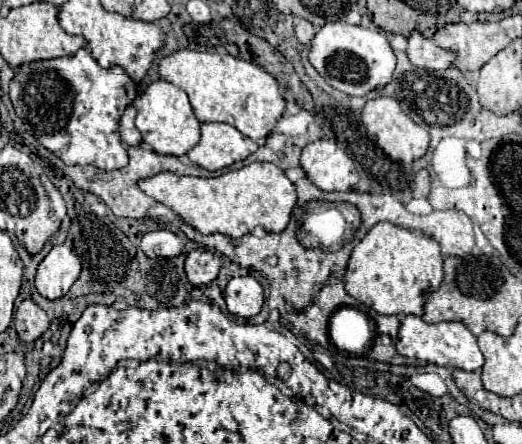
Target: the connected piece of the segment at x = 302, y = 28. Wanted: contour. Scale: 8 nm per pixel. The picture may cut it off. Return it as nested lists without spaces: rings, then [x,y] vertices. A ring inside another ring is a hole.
[[[300,19],[300,21],[296,23],[296,27],[294,27],[294,33],[296,33],[296,39],[298,39],[302,45],[306,45],[306,43],[310,43],[310,39],[314,37],[316,29],[314,29],[314,25],[308,23],[306,19]]]

